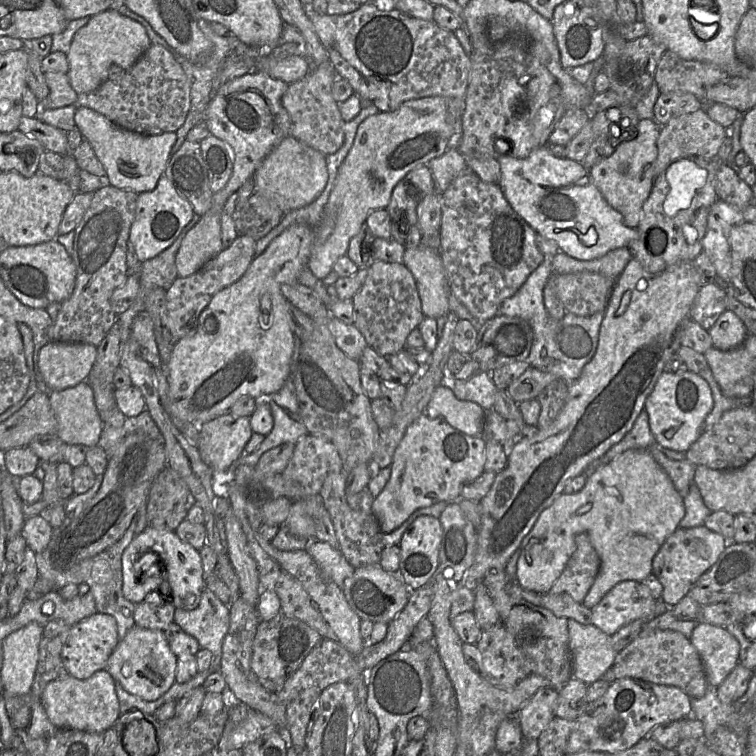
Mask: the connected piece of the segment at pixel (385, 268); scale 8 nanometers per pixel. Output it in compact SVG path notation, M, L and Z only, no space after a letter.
M371 262L364 283L351 300L353 325L363 335L368 347L387 358L405 348L408 335L424 317L415 279L401 263Z

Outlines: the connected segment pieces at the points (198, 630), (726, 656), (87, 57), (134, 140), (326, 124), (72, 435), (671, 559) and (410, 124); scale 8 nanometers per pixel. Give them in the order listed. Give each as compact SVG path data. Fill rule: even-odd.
M204 587L200 603L193 610L175 608L174 622L187 634L197 639L200 648L212 653L211 671L219 672L221 666L222 644L230 625L230 606L223 604L216 595Z
M699 623L690 641L702 660L709 685L718 688L739 664L739 642L725 627L708 623Z
M107 9L91 16L88 23L75 33L67 52L67 75L71 87L77 95L96 90L108 79L112 67L129 70L151 44L145 28L140 23L116 10Z
M78 107L75 123L81 134L91 144L97 158L103 164L110 185L137 194L152 191L167 167L170 152L177 133L142 135L122 128L104 115L87 107Z
M330 60L324 61L318 67L310 64L308 74L288 88L282 96L282 105L290 118L289 135L319 151L324 156L333 154L343 145L345 135L339 104L332 96L332 84L337 78L334 65Z
M87 381L51 391L49 400L57 421L56 435L68 445L84 448L98 445L103 423Z
M705 525L683 529L678 527L670 535L652 562L652 573L663 586L662 600L670 607L687 596L693 584L708 571L726 549L724 537Z
M430 96L404 102L396 110L379 112L365 119L358 127L354 142L338 169L334 187L323 210L323 218L315 228L315 237L307 267L312 274L323 280L331 271L334 263L346 255L349 243L366 223L367 217L376 210L387 208L394 187L411 170L427 165L430 160L442 155L449 148L453 135L450 113L445 98Z

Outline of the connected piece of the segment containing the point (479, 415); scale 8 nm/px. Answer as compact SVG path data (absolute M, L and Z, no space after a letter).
M440 384L434 389L425 415L431 419L443 418L450 426L469 436L482 435L485 411L474 402L457 399L447 386Z

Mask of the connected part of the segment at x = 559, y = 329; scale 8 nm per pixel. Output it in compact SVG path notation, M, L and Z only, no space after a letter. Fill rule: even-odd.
M621 247L607 252L605 255L593 260L580 260L563 251L554 256L544 256L542 263L531 272L523 285L511 297L505 299L496 315L518 317L526 320L533 330L533 344L526 359L530 367L548 372L562 379L569 385L581 374L583 367L594 356L605 310L591 316L577 316L566 312L562 319L549 316L544 306L543 290L553 274L567 274L582 271L600 273L616 281L626 265L633 257L629 247Z

